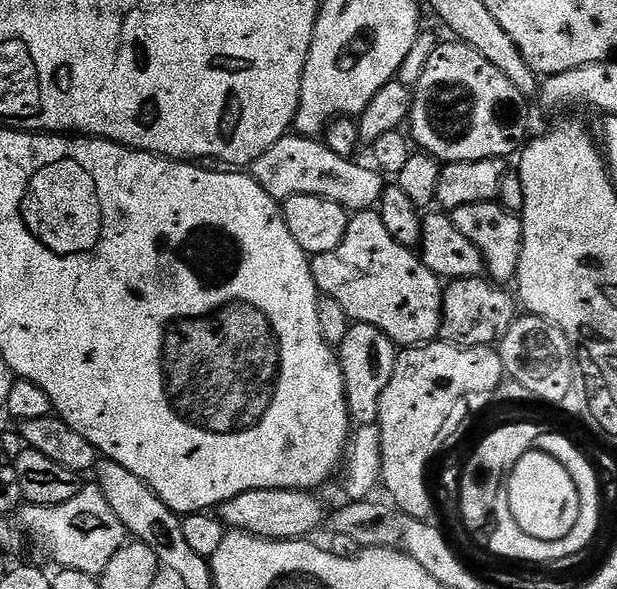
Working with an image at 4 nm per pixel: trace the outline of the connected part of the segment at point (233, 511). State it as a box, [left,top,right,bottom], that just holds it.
[221,490,325,542]

